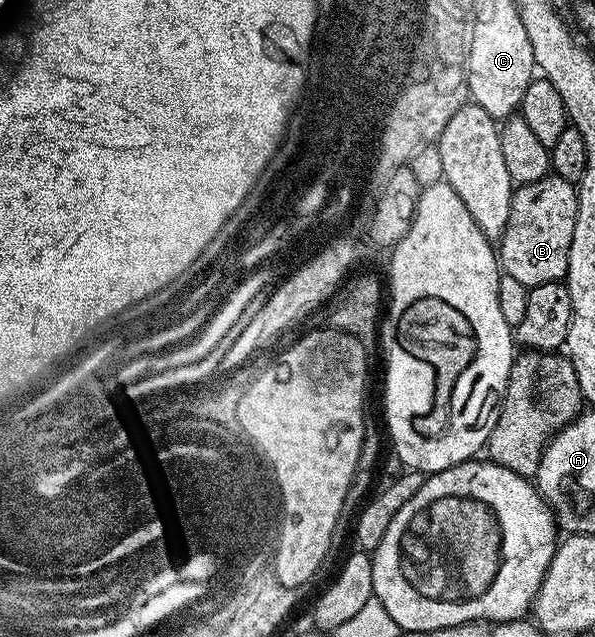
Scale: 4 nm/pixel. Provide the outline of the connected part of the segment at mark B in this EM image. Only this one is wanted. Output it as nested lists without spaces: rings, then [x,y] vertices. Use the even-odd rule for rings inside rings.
[[[550,173],[539,181],[531,181],[531,185],[517,187],[513,192],[513,200],[509,206],[509,216],[505,218],[505,231],[499,240],[499,267],[504,274],[515,277],[523,286],[532,288],[543,285],[545,282],[561,281],[569,274],[569,250],[571,249],[571,237],[575,233],[575,221],[577,220],[577,187],[574,184],[563,181],[563,177]]]

